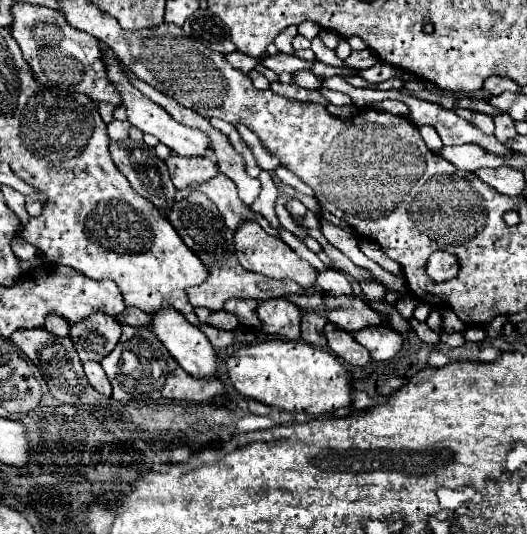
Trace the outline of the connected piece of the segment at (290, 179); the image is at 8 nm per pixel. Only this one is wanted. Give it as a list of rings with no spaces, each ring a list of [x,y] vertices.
[[[278,167],[276,169],[276,173],[278,173],[278,177],[286,183],[286,185],[290,185],[290,187],[294,187],[296,191],[300,191],[300,193],[304,193],[304,195],[310,195],[310,197],[314,197],[314,191],[306,185],[306,183],[302,183],[294,173],[290,173],[288,169],[284,169],[284,167]]]

